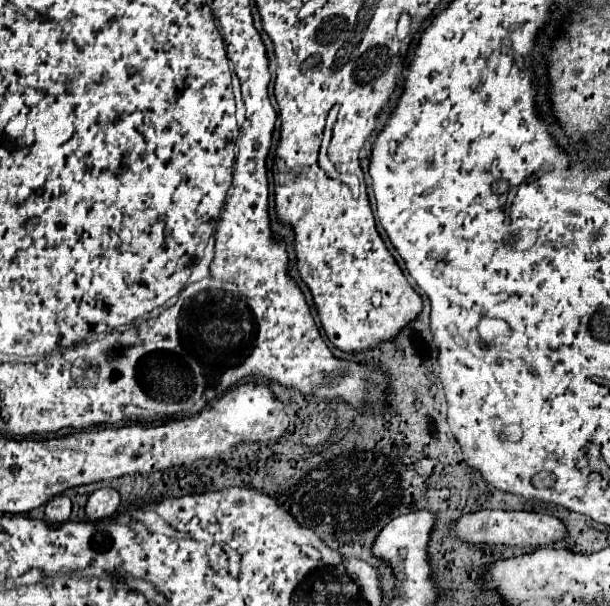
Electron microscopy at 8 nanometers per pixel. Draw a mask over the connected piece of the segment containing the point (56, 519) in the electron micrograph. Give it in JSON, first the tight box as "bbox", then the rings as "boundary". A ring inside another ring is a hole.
{"bbox":[45,497,69,523],"boundary":[[[53,497],[47,503],[45,515],[47,515],[47,519],[51,523],[63,523],[63,521],[67,521],[67,517],[69,517],[69,503],[67,501],[69,499],[65,499],[65,497]]]}

